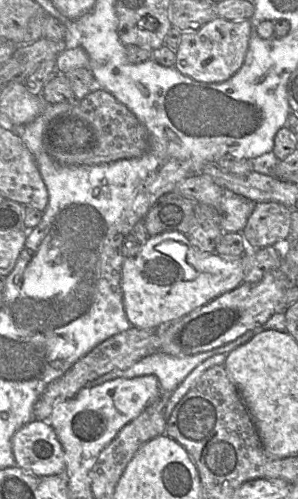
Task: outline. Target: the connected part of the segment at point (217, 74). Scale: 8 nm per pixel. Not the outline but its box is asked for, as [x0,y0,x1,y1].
[174,16,252,83]

